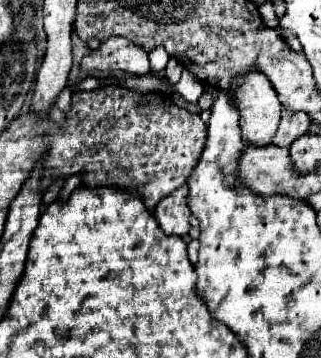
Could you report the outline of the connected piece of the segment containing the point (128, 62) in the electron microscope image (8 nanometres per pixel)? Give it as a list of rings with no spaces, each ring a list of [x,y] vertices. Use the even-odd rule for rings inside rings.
[[[109,38],[101,44],[99,50],[93,54],[87,54],[81,62],[81,76],[87,72],[101,70],[101,72],[129,72],[135,76],[149,74],[149,54],[131,44],[127,38]]]

